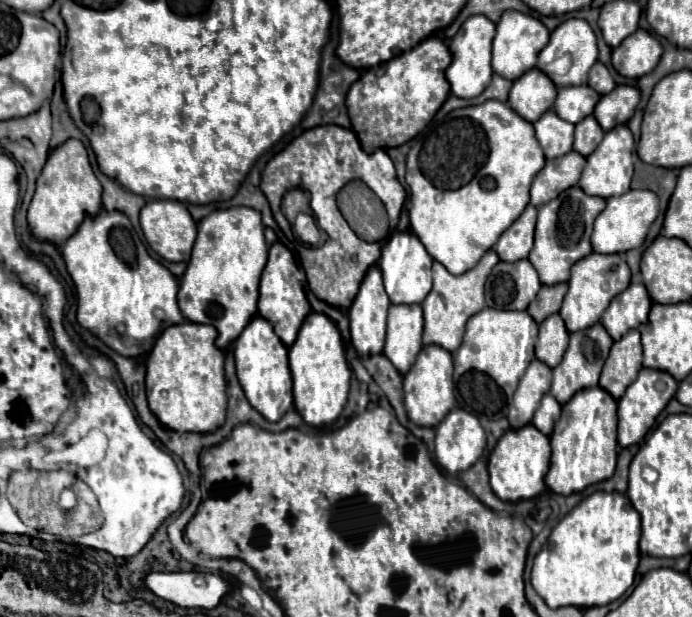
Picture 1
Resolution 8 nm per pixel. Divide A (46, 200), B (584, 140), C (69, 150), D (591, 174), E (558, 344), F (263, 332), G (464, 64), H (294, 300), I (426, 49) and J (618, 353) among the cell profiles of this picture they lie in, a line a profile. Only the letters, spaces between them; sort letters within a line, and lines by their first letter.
A C
B
D
E
F
G
H
I
J

